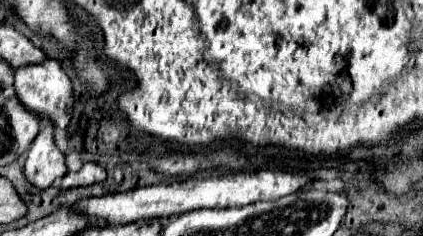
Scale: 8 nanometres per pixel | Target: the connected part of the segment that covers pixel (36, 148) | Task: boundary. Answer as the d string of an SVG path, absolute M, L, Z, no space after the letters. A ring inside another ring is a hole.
M47 123L45 127L41 127L39 135L31 143L31 149L25 161L25 175L35 187L47 189L65 173L67 173L65 155L55 145L53 125Z

